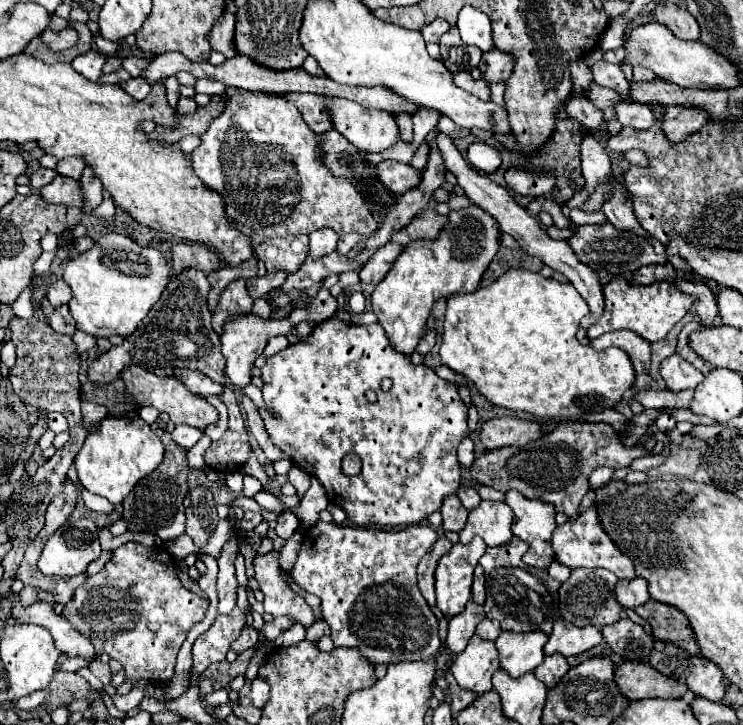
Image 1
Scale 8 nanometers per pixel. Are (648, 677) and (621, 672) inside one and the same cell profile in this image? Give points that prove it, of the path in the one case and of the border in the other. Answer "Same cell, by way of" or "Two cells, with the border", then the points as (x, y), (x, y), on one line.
Same cell, by way of (637, 673)

